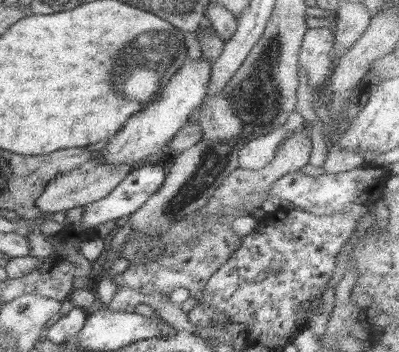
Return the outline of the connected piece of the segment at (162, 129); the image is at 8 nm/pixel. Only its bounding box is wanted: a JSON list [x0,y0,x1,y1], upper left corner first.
[93,57,212,164]

